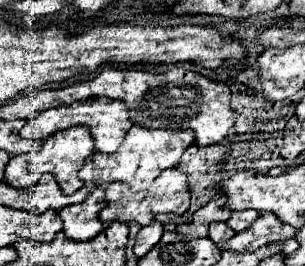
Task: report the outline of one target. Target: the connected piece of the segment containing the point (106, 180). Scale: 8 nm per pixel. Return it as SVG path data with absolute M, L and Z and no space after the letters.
M133 125L127 131L127 137L123 139L123 143L119 145L119 149L115 153L101 153L95 151L91 157L87 157L85 165L79 171L79 177L85 183L93 183L97 187L105 187L113 181L125 183L131 187L131 191L143 191L147 189L153 179L171 167L177 167L183 151L195 141L195 133L191 133L191 129L185 131L163 131L163 129L145 129L145 127L137 127Z

